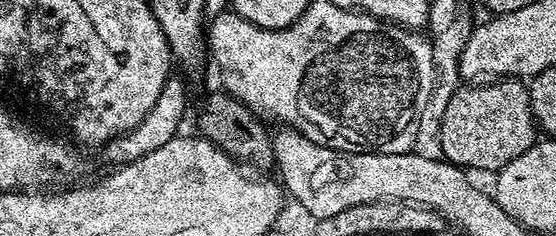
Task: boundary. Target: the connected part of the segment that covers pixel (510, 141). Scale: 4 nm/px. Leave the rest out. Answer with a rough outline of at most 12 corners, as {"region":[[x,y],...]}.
{"region":[[517,77],[461,85],[440,154],[496,173],[539,139]]}

